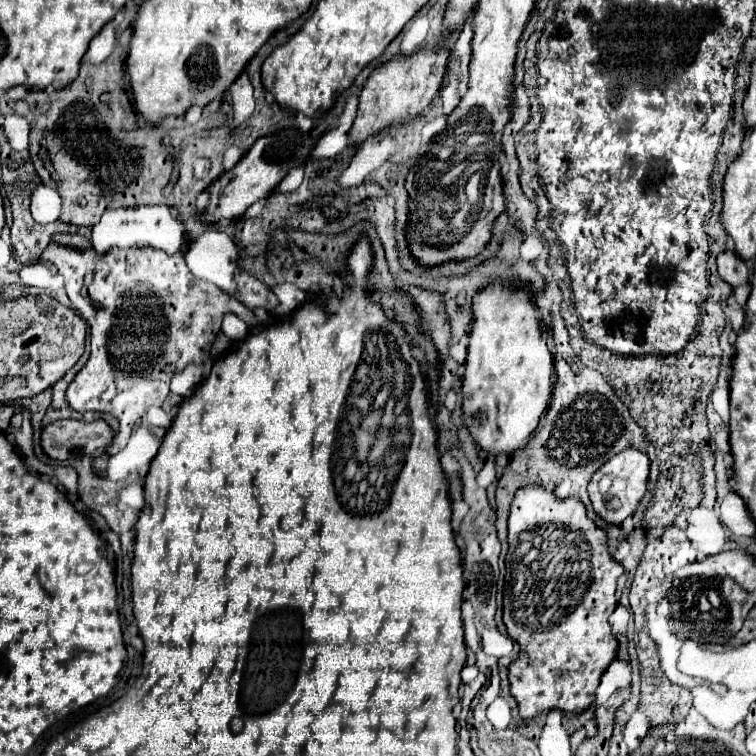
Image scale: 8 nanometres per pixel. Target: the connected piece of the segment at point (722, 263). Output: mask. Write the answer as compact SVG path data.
M722 250L718 254L718 272L730 286L748 284L748 268L746 262L734 250Z

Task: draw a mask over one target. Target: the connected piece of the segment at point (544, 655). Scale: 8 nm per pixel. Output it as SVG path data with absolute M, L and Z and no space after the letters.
M524 486L516 492L512 508L510 508L510 518L508 518L508 556L506 556L506 584L504 584L504 624L512 640L520 646L518 658L510 662L508 666L508 680L510 680L510 694L518 700L520 706L520 716L522 718L534 718L544 710L562 710L562 712L584 712L590 708L590 704L596 698L596 688L600 684L600 676L616 656L618 642L612 636L610 628L610 614L616 610L616 586L618 578L624 574L624 568L610 556L608 544L606 544L606 532L596 528L594 522L586 516L586 508L578 498L566 498L566 500L556 500L552 490L540 488L540 486Z

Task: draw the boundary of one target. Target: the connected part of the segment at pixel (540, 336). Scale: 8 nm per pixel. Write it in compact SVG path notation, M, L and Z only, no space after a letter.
M496 282L474 296L474 328L470 332L468 358L462 376L462 412L464 426L468 428L474 444L488 456L512 456L524 448L536 430L540 416L550 402L550 374L552 374L552 352L548 348L548 328L542 328L538 310L532 306L532 292L510 288L508 284Z

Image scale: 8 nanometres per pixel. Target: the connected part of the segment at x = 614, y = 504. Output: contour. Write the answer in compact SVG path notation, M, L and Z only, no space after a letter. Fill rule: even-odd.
M636 448L622 450L618 456L610 458L590 480L588 484L588 494L594 506L594 512L608 524L620 526L632 512L636 510L638 502L646 494L646 480L648 480L648 468L650 460L644 452Z

